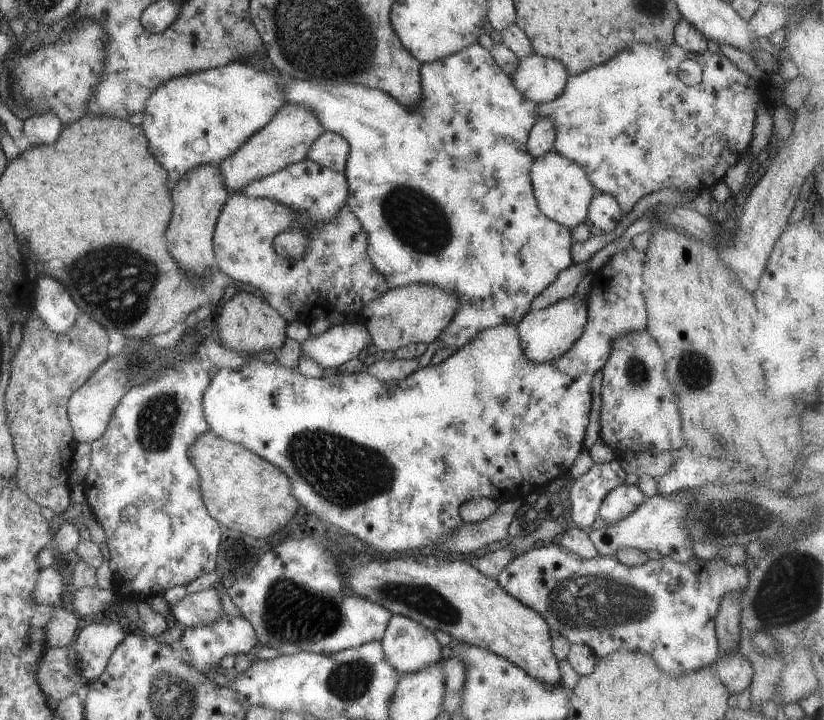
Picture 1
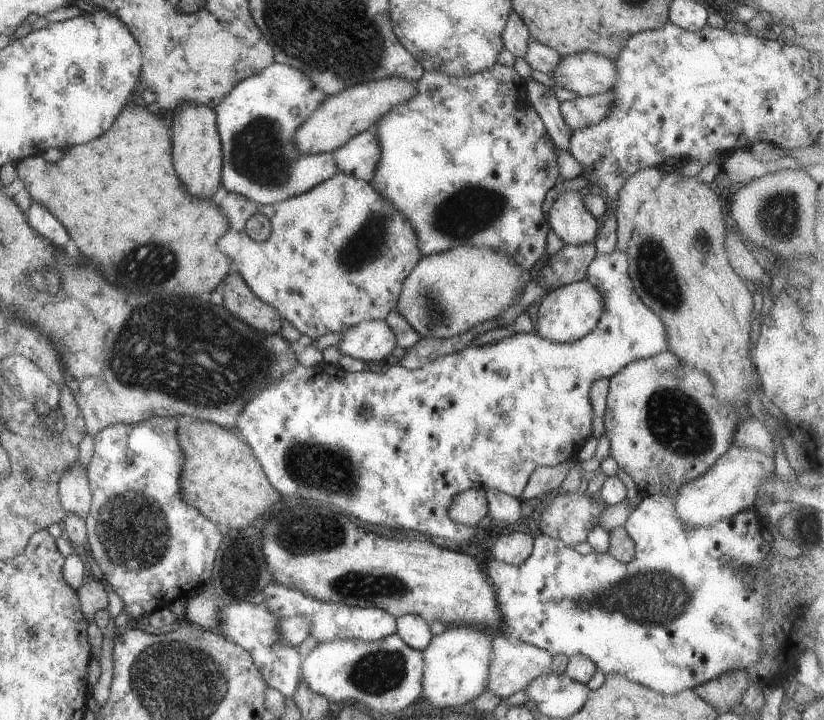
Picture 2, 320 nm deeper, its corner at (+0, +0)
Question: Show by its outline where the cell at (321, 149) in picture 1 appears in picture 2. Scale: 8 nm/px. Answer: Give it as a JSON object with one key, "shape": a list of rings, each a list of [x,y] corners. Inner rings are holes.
{"shape":[[[372,130],[351,136],[343,146],[332,151],[337,173],[370,182],[379,160],[379,146]]]}

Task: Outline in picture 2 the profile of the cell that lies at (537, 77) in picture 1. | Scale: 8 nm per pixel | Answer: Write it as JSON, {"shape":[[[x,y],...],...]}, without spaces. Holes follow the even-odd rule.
{"shape":[[[581,52],[570,56],[561,57],[561,62],[553,66],[551,74],[548,75],[558,87],[573,92],[575,95],[592,96],[611,90],[615,82],[615,64],[599,54]]]}

